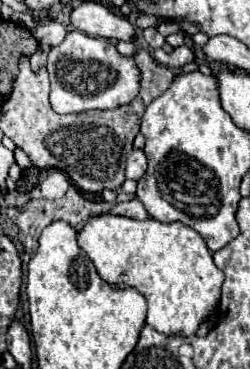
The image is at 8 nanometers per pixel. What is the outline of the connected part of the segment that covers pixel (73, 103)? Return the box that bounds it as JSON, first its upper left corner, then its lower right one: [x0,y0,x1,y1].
[49,31,139,113]

